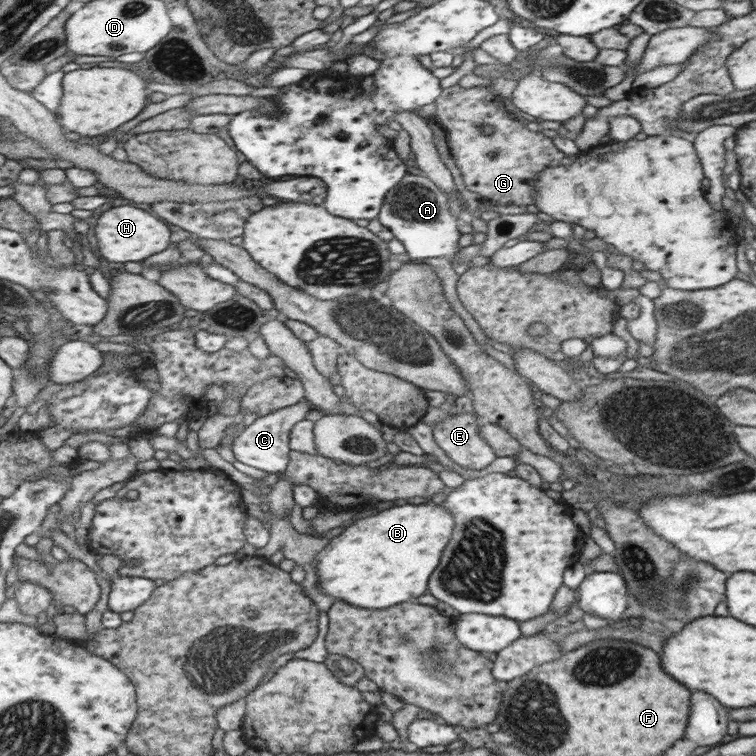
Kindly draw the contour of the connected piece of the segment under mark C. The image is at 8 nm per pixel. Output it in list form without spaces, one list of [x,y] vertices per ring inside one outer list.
[[[303,398],[291,406],[270,412],[262,417],[257,417],[251,424],[232,440],[230,445],[234,459],[257,470],[264,470],[271,474],[283,473],[288,463],[288,438],[291,427],[304,419],[305,413],[313,406]]]

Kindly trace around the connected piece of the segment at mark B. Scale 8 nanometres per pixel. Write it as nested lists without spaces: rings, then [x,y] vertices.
[[[433,503],[393,505],[368,517],[357,519],[331,538],[329,544],[325,544],[311,560],[317,573],[317,587],[321,593],[333,597],[333,600],[339,599],[349,605],[366,609],[387,608],[400,604],[401,601],[420,597],[425,592],[425,582],[429,574],[439,564],[441,550],[451,538],[453,522],[453,513],[449,509]]]

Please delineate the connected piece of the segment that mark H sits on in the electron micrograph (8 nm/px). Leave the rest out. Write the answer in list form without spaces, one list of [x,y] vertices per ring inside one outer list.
[[[121,205],[106,210],[98,218],[95,237],[103,259],[111,263],[140,262],[143,263],[166,249],[176,238],[177,233],[166,222],[156,217],[150,210],[142,210],[135,206]]]

